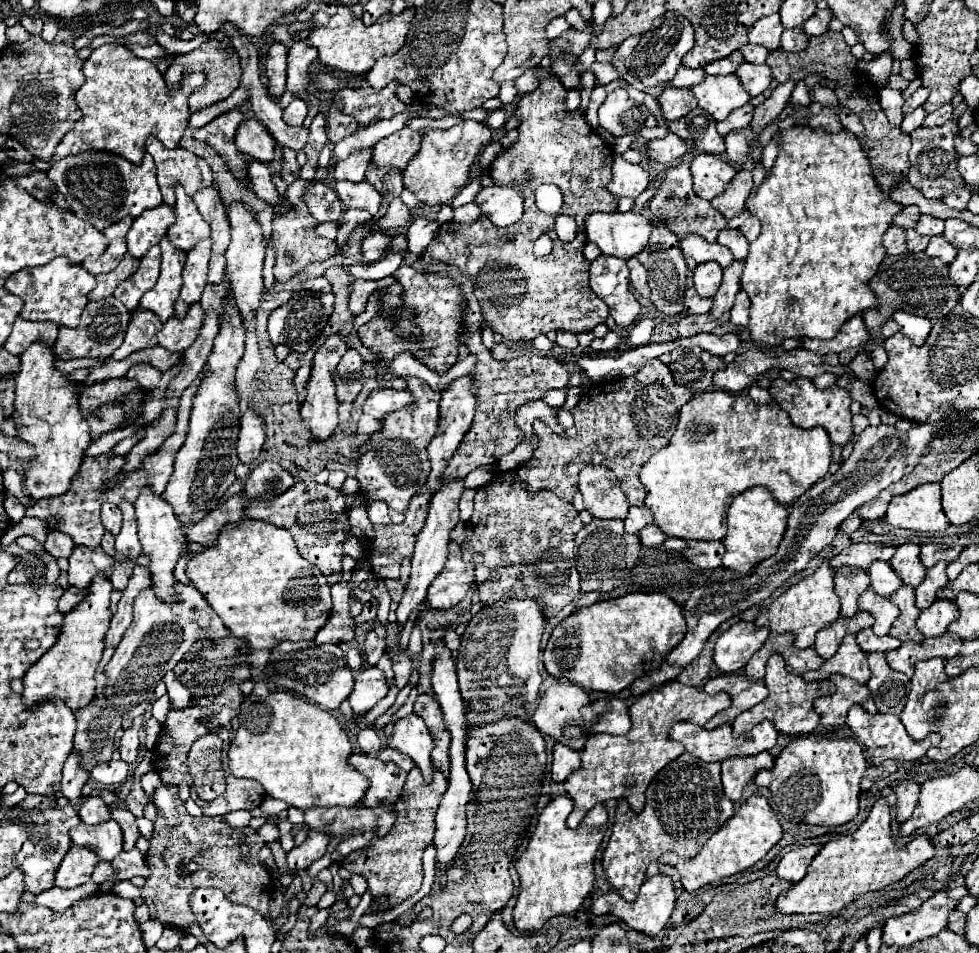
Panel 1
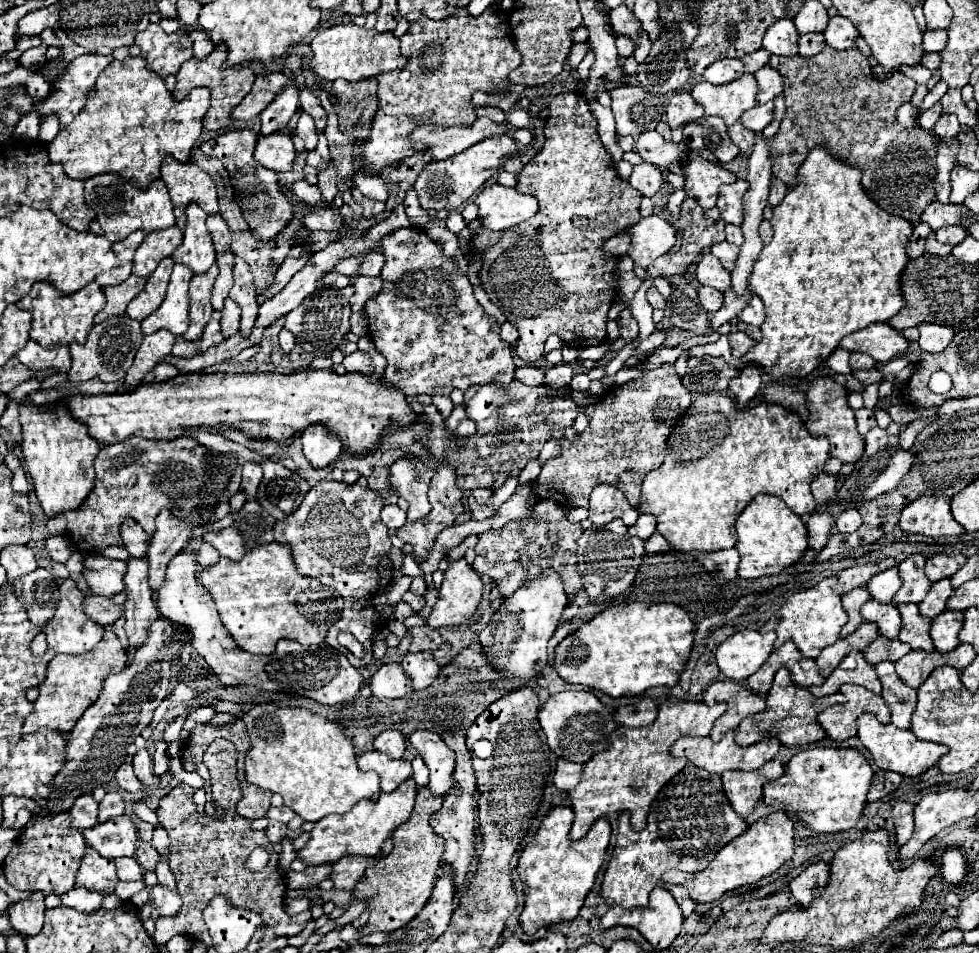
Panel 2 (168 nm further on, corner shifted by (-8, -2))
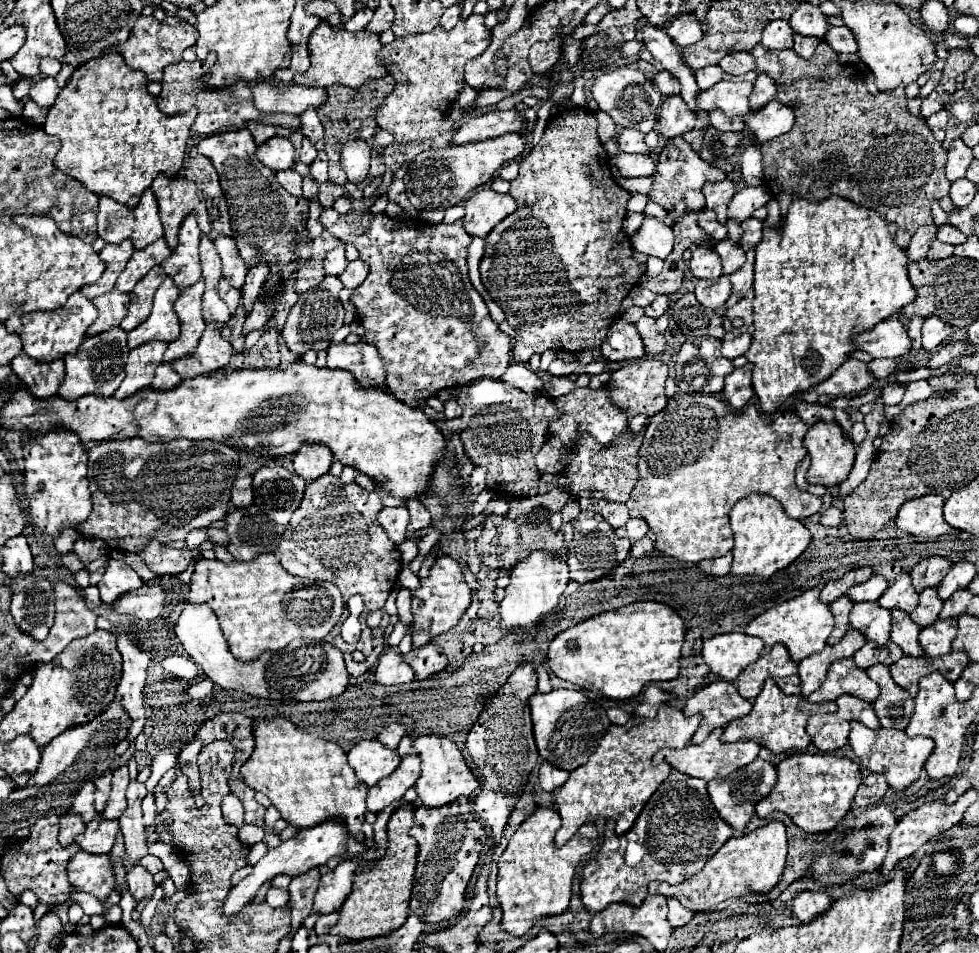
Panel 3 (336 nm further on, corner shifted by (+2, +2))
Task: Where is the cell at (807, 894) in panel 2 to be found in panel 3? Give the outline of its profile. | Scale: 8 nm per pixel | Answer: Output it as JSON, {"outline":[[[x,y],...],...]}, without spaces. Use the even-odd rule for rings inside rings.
{"outline":[[[799,891],[793,897],[793,915],[801,923],[809,923],[813,921],[813,917],[817,917],[817,913],[827,911],[829,903],[831,899],[823,891]]]}

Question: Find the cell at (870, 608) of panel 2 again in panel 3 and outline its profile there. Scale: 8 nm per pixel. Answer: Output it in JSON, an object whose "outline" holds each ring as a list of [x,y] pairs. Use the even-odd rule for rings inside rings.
{"outline":[[[855,603],[849,613],[853,629],[861,631],[869,641],[885,645],[891,631],[891,611],[877,603]]]}

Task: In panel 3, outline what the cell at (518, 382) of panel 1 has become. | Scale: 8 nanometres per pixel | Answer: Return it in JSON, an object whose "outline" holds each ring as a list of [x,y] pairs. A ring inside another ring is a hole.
{"outline":[[[477,379],[469,385],[457,387],[457,403],[461,405],[463,415],[447,421],[447,429],[461,435],[465,453],[475,467],[489,469],[487,489],[497,493],[515,493],[515,497],[537,495],[539,473],[533,457],[545,443],[549,425],[559,417],[555,401],[551,397],[547,399],[543,393],[523,393],[499,379]]]}

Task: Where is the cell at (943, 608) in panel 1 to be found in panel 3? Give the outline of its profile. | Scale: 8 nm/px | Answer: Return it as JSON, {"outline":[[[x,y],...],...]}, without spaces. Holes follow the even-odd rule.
{"outline":[[[937,619],[933,625],[927,625],[919,633],[919,643],[929,657],[947,655],[951,651],[951,641],[957,635],[957,619]]]}

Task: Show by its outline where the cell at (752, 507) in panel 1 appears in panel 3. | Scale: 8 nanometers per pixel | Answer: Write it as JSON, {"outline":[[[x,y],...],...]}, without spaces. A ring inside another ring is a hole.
{"outline":[[[749,495],[737,501],[729,513],[731,529],[735,533],[735,547],[733,547],[733,575],[755,575],[755,577],[771,577],[775,571],[787,567],[795,561],[809,545],[811,533],[809,529],[791,519],[779,501],[771,495]]]}

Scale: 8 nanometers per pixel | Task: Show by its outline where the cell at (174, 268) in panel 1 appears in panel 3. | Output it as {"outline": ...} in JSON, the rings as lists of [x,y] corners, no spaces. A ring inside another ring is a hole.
{"outline":[[[167,277],[155,293],[151,315],[141,325],[137,325],[133,331],[129,331],[127,341],[131,349],[147,341],[153,341],[153,339],[169,343],[179,337],[181,321],[177,321],[177,315],[173,313],[173,303],[177,295],[179,295],[177,285],[173,285],[173,279]]]}

